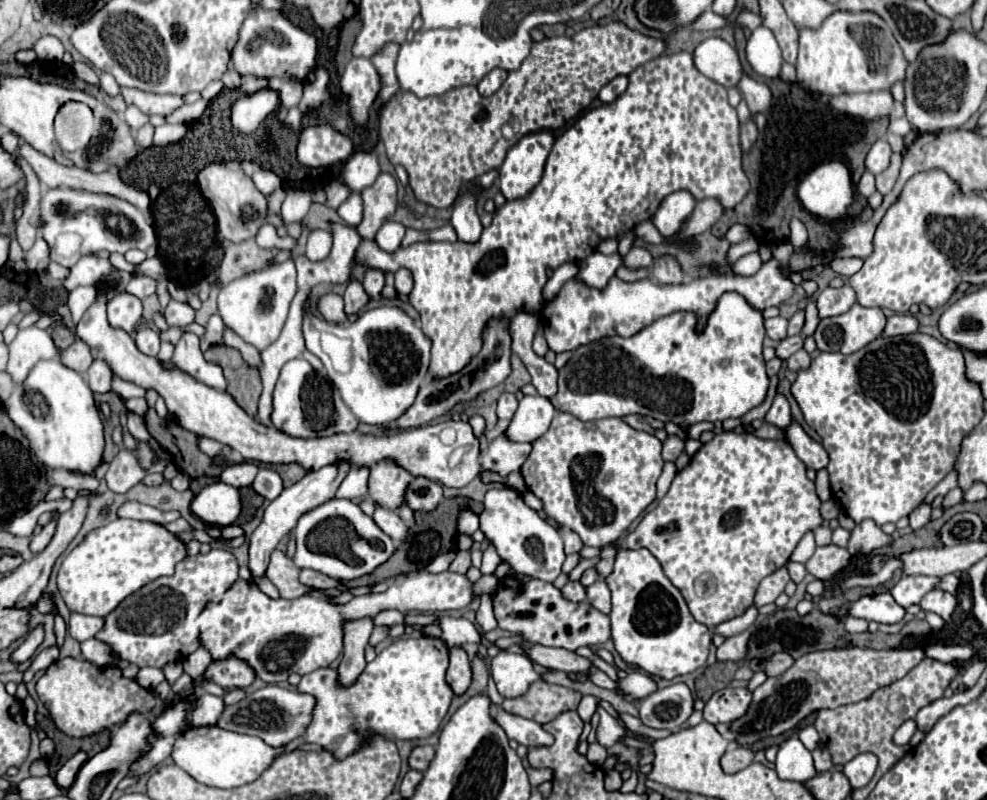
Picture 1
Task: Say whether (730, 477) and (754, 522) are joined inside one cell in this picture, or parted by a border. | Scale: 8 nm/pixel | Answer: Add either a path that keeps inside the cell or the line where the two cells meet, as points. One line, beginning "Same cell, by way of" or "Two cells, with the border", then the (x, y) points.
Same cell, by way of (741, 500)

